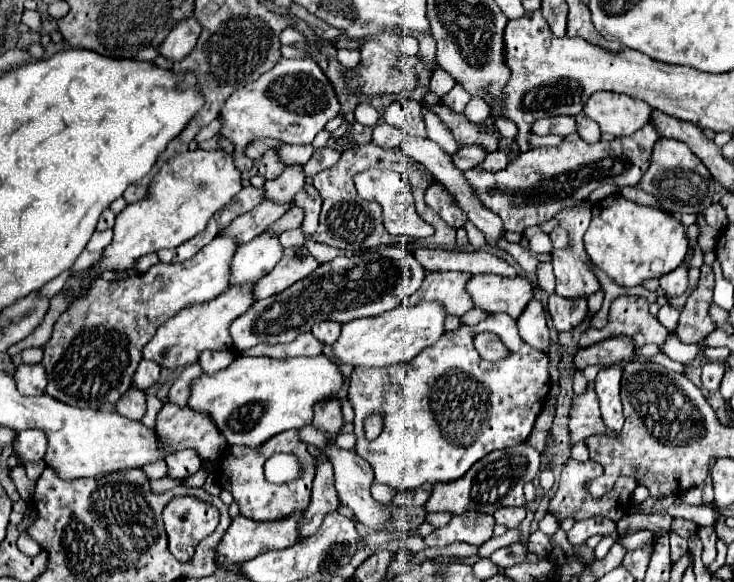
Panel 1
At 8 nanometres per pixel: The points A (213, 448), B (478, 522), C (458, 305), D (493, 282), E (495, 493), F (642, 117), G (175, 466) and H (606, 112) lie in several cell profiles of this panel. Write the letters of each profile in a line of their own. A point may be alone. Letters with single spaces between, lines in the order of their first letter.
A
B
C
D
E
F H
G

